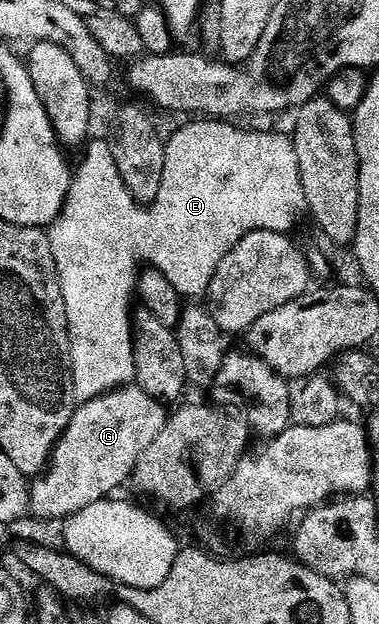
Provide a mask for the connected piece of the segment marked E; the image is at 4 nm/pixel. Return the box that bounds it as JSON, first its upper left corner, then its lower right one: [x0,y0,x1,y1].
[47,118,307,404]

